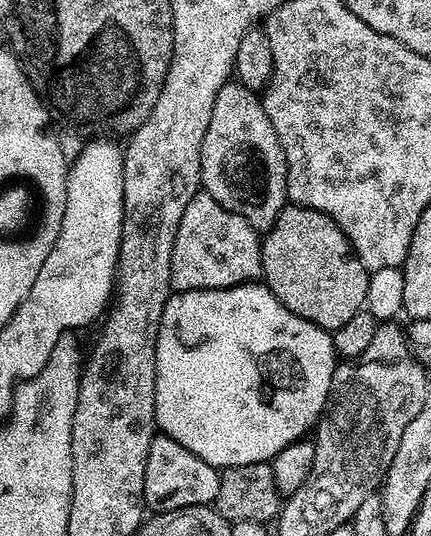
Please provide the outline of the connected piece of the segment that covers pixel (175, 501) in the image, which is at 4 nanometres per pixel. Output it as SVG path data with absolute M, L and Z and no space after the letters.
M157 434L146 457L144 497L149 504L156 503L155 510L177 511L183 507L206 507L215 504L220 496L220 471L202 461L190 449L186 449L169 435Z

